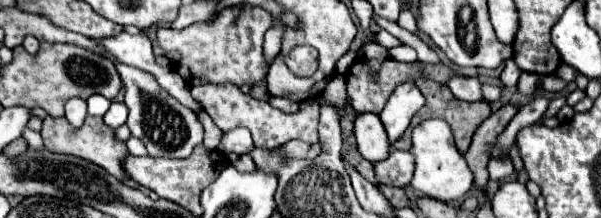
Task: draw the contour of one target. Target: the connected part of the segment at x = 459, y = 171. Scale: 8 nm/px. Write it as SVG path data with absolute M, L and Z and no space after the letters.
M433 118L433 120L423 120L419 126L415 126L411 154L415 156L415 172L409 186L419 194L431 196L443 202L451 202L451 200L463 198L473 186L473 172L469 170L463 154L457 152L453 134L445 120Z

